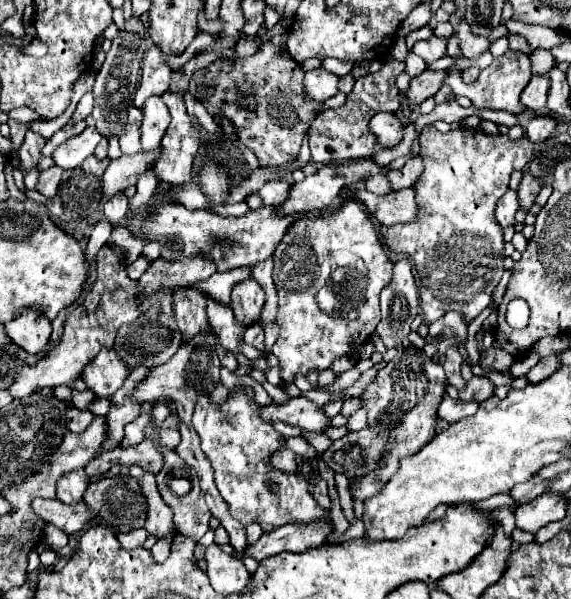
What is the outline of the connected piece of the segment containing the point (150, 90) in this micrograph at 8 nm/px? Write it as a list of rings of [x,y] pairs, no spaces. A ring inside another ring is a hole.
[[[152,44],[150,50],[146,50],[140,84],[138,84],[138,90],[132,100],[138,108],[142,108],[150,96],[154,96],[154,94],[160,96],[168,90],[170,76],[172,76],[172,68],[168,66],[170,56],[172,54],[156,48],[156,44]]]

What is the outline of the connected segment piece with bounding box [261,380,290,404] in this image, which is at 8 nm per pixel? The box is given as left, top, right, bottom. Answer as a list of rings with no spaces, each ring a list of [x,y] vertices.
[[[264,380],[261,382],[261,384],[274,402],[278,402],[278,404],[284,404],[290,399],[290,397],[282,389],[270,384],[267,382],[267,380]]]

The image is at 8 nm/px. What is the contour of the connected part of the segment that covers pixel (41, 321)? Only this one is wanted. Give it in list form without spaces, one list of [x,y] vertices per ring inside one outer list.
[[[28,310],[16,316],[12,322],[8,322],[6,330],[12,342],[16,342],[20,348],[24,348],[30,354],[38,354],[48,344],[52,324],[42,312]]]

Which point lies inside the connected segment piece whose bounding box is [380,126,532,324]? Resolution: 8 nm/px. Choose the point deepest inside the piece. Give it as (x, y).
(455, 245)

